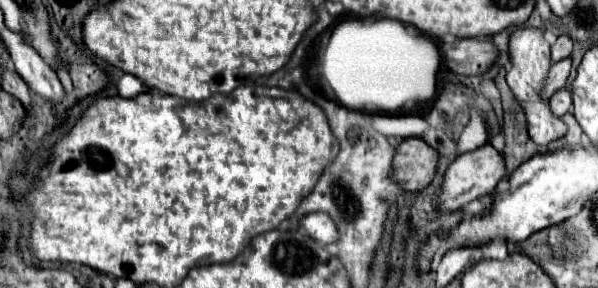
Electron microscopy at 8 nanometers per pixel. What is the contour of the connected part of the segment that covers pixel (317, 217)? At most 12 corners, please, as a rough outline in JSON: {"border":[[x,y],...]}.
{"border":[[324,212],[308,214],[300,226],[320,244],[338,238],[334,222]]}

